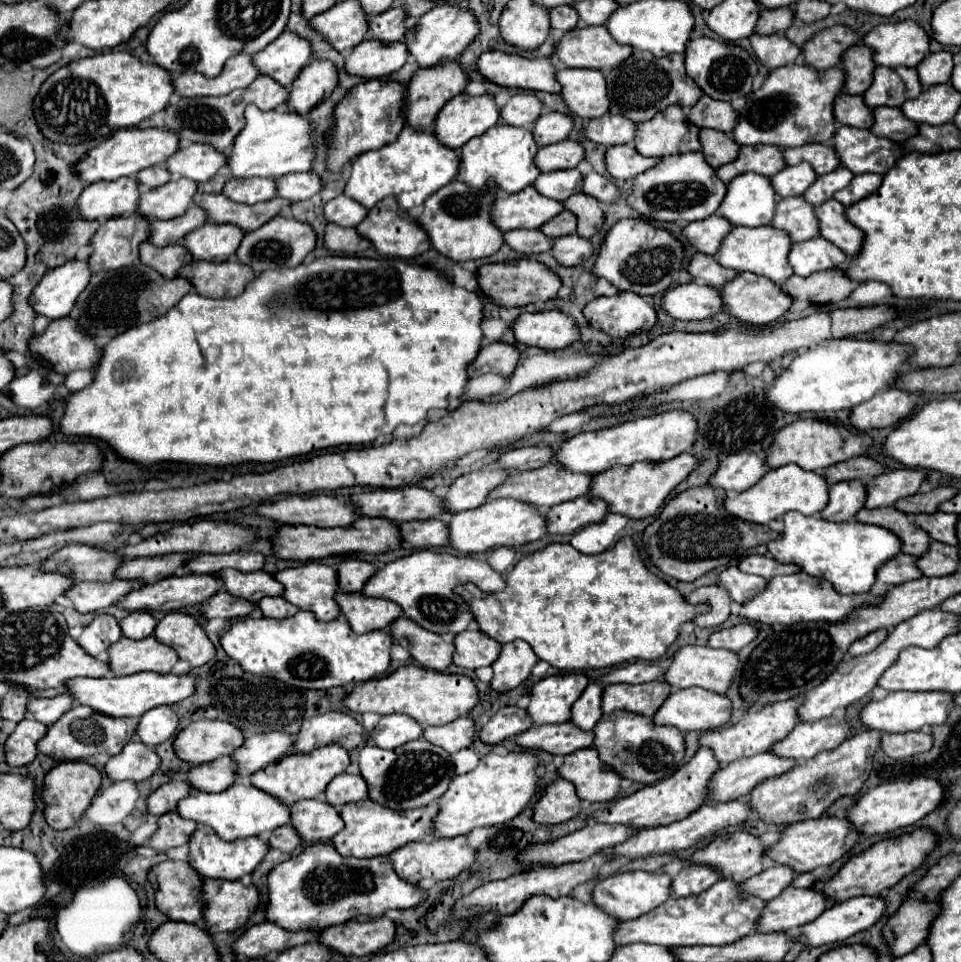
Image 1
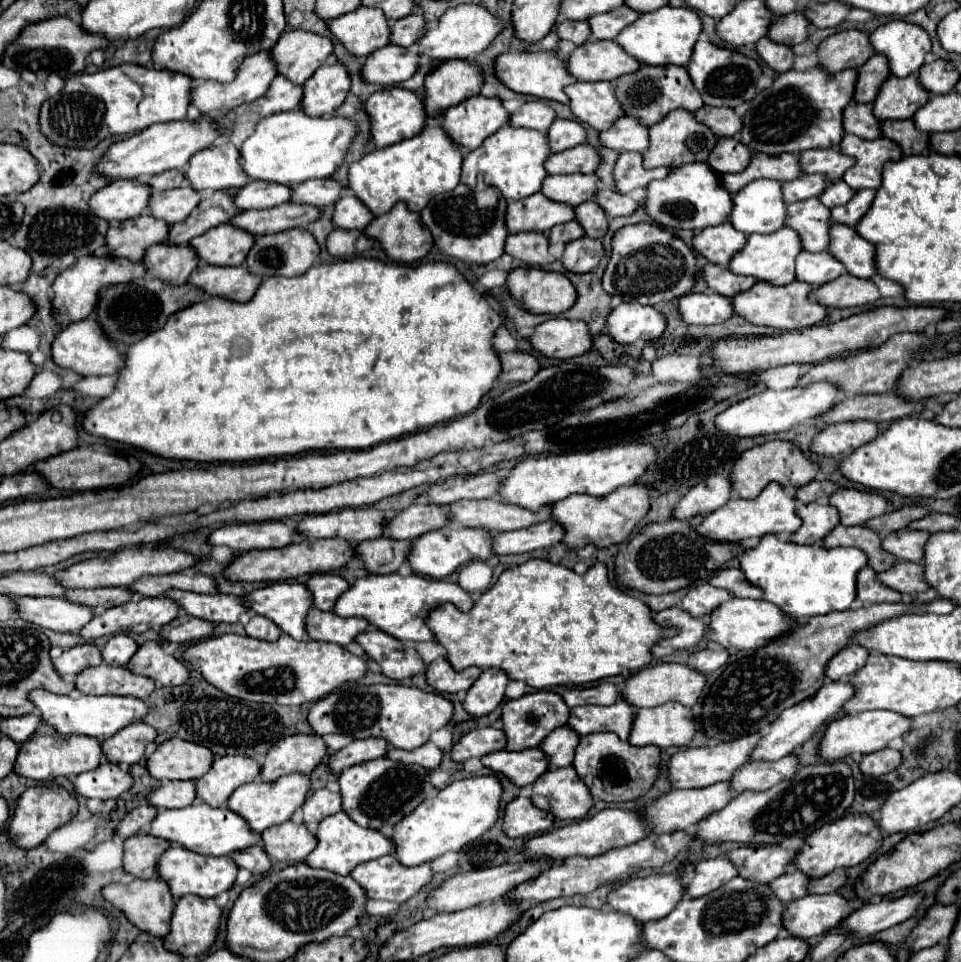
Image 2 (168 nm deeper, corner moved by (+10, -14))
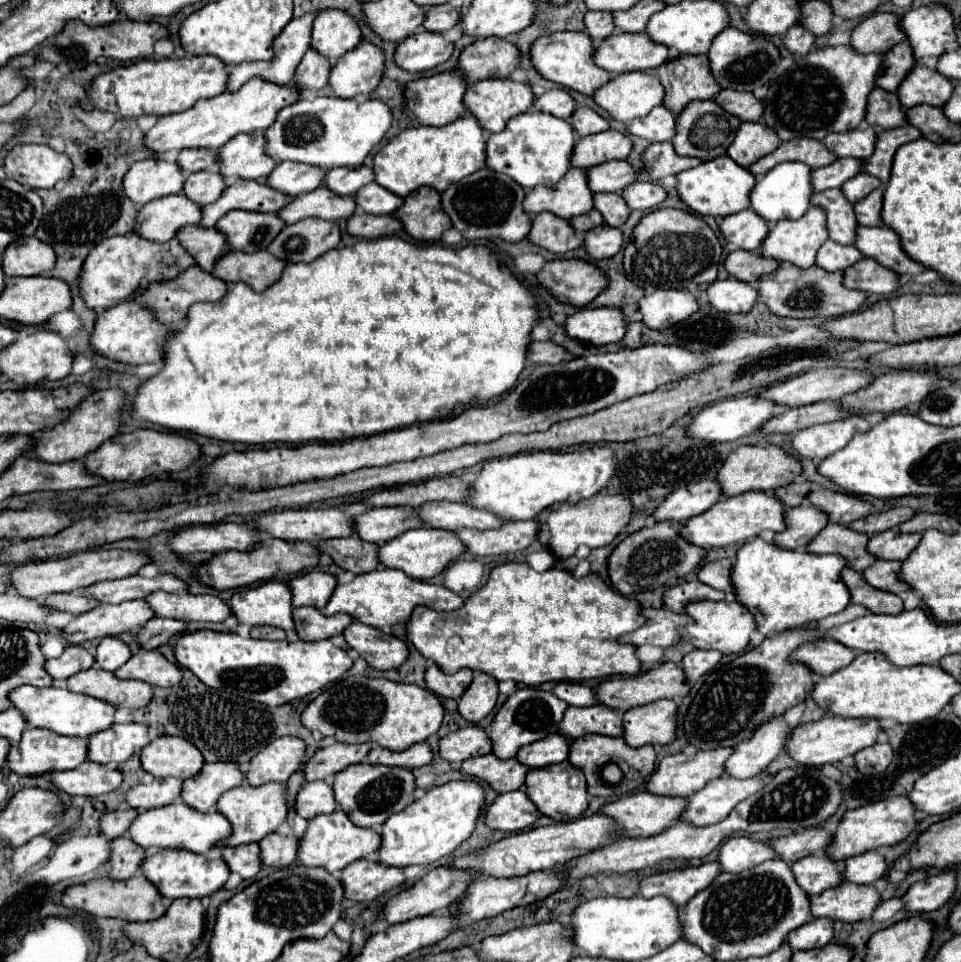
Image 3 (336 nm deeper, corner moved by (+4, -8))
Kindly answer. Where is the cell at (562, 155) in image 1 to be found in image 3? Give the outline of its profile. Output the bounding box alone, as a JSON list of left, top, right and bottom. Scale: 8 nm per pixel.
[572,129,632,169]

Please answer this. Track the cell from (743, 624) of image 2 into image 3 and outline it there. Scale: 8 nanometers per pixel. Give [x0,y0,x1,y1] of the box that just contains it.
[680,601,756,655]

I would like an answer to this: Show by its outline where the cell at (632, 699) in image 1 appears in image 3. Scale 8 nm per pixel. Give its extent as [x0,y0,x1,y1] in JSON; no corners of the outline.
[560,705,622,741]

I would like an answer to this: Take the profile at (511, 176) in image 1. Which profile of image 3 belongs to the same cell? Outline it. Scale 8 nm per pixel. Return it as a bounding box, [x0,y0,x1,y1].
[486,111,576,189]

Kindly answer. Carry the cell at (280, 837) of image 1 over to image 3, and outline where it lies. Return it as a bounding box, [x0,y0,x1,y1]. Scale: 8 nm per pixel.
[222,843,260,879]

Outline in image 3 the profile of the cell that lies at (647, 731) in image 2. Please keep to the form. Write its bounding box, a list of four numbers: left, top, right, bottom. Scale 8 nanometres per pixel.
[624,699,678,747]

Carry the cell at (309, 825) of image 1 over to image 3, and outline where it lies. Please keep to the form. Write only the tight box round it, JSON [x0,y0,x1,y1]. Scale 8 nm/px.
[258,833,298,867]

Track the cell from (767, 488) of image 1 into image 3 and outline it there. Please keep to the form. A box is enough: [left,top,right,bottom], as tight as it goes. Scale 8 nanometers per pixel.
[680,491,784,549]

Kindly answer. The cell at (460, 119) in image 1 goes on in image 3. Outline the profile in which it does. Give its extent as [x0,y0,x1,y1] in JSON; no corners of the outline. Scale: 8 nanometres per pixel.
[464,79,534,131]

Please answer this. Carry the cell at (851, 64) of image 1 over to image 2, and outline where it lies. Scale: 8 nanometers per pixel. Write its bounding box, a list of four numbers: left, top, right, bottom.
[854,55,888,103]

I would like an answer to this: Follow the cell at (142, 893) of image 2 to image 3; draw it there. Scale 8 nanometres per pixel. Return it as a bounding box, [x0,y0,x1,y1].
[60,875,166,921]

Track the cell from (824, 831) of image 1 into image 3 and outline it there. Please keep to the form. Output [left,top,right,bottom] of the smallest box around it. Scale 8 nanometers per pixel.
[828,795,918,859]

